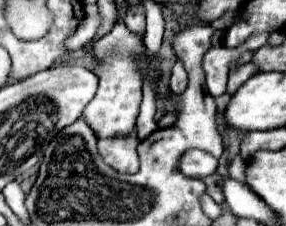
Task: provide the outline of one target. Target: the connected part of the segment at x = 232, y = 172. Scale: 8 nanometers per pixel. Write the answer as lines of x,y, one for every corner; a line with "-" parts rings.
235,156
233,162
229,164
229,176
235,178
237,182
241,182
241,184
247,184
245,182
245,168
247,168
247,162
243,162
243,158

